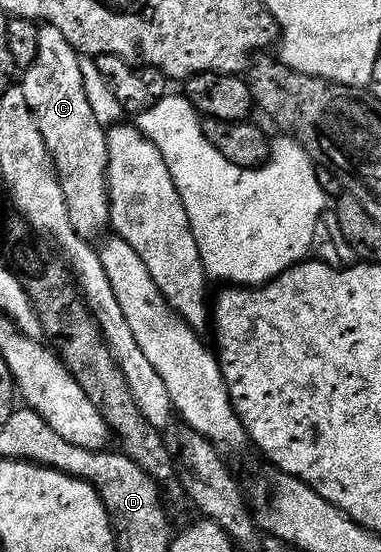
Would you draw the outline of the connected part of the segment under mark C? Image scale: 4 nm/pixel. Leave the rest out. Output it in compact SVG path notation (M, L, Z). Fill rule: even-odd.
M42 24L38 37L39 55L33 66L24 70L25 82L20 82L19 88L25 93L27 107L33 112L43 143L47 143L75 231L86 239L100 238L110 228L109 182L105 180L109 170L107 129L101 126L93 110L90 90L83 87L83 71L79 71L81 57L71 43L67 43L63 31Z

